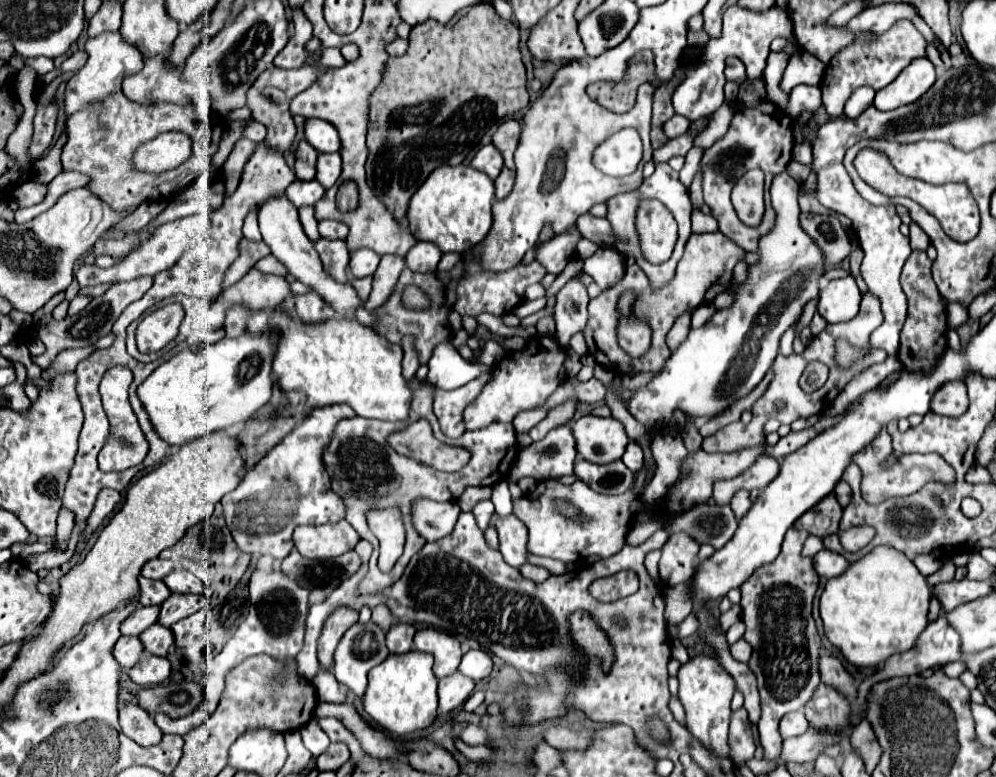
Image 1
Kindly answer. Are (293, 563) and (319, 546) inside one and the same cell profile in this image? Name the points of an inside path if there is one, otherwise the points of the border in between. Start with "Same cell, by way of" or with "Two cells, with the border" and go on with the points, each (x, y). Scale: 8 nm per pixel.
Two cells, with the border (295, 548), (302, 556), (312, 560), (331, 560), (354, 549)

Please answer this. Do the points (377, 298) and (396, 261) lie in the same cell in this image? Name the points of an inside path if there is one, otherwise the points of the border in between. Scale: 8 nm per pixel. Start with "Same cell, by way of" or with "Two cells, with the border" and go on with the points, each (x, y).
Same cell, by way of (386, 278)

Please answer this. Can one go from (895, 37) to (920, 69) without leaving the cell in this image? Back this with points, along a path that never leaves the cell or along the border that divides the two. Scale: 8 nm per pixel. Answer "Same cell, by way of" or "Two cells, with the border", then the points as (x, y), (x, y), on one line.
Two cells, with the border (875, 91), (881, 90), (888, 86), (890, 82), (897, 80), (902, 70), (907, 68), (915, 59), (926, 57)

